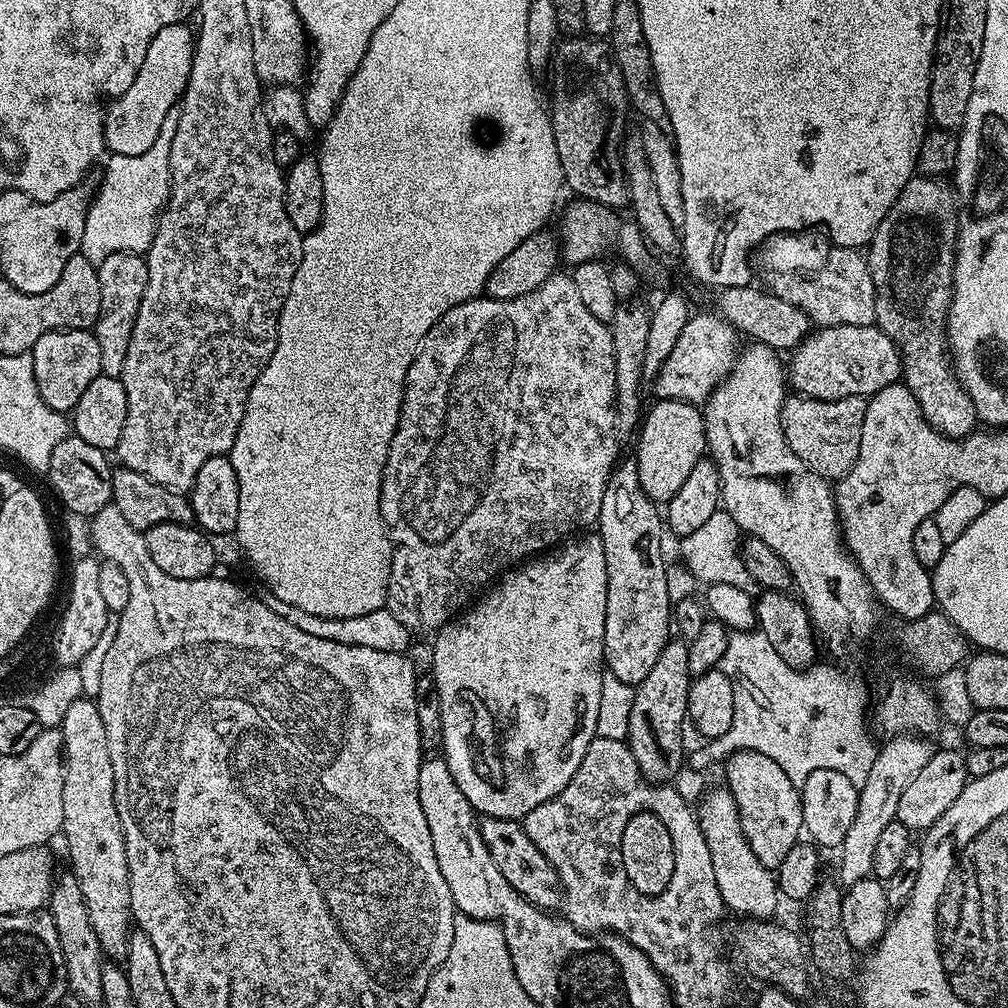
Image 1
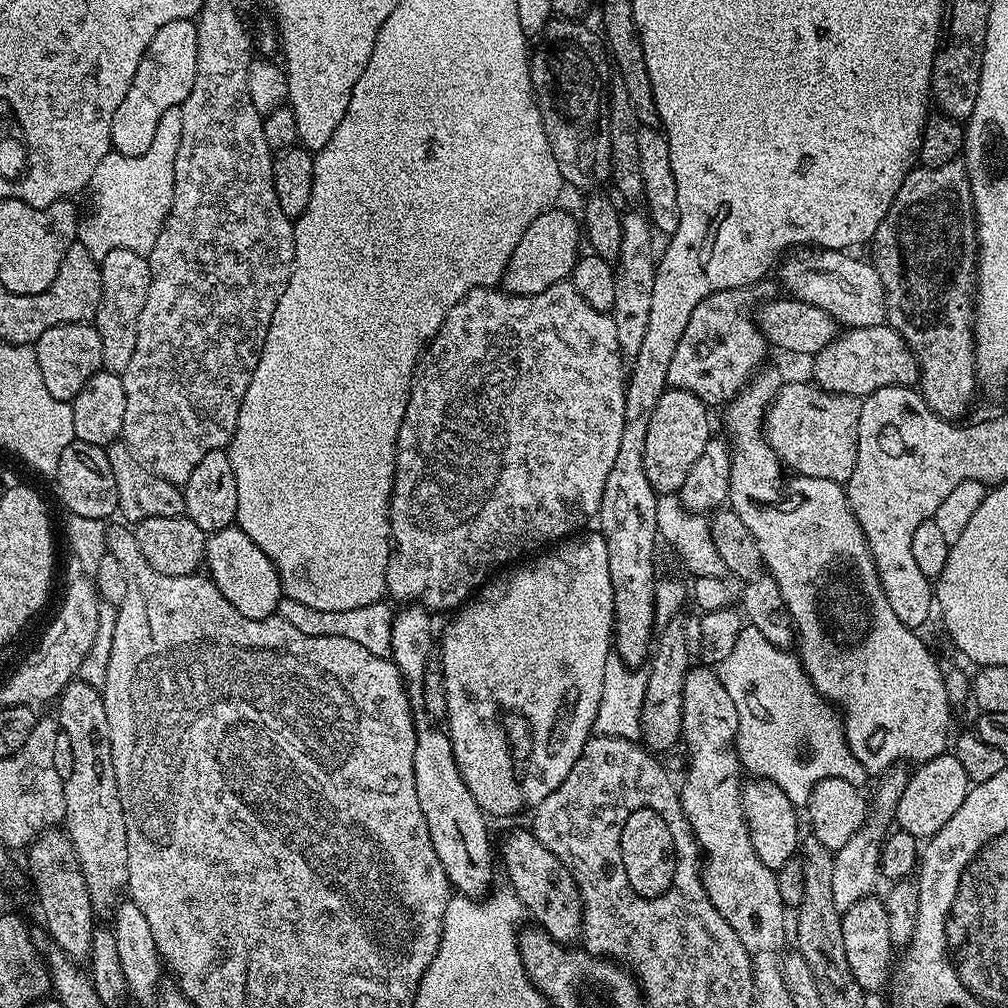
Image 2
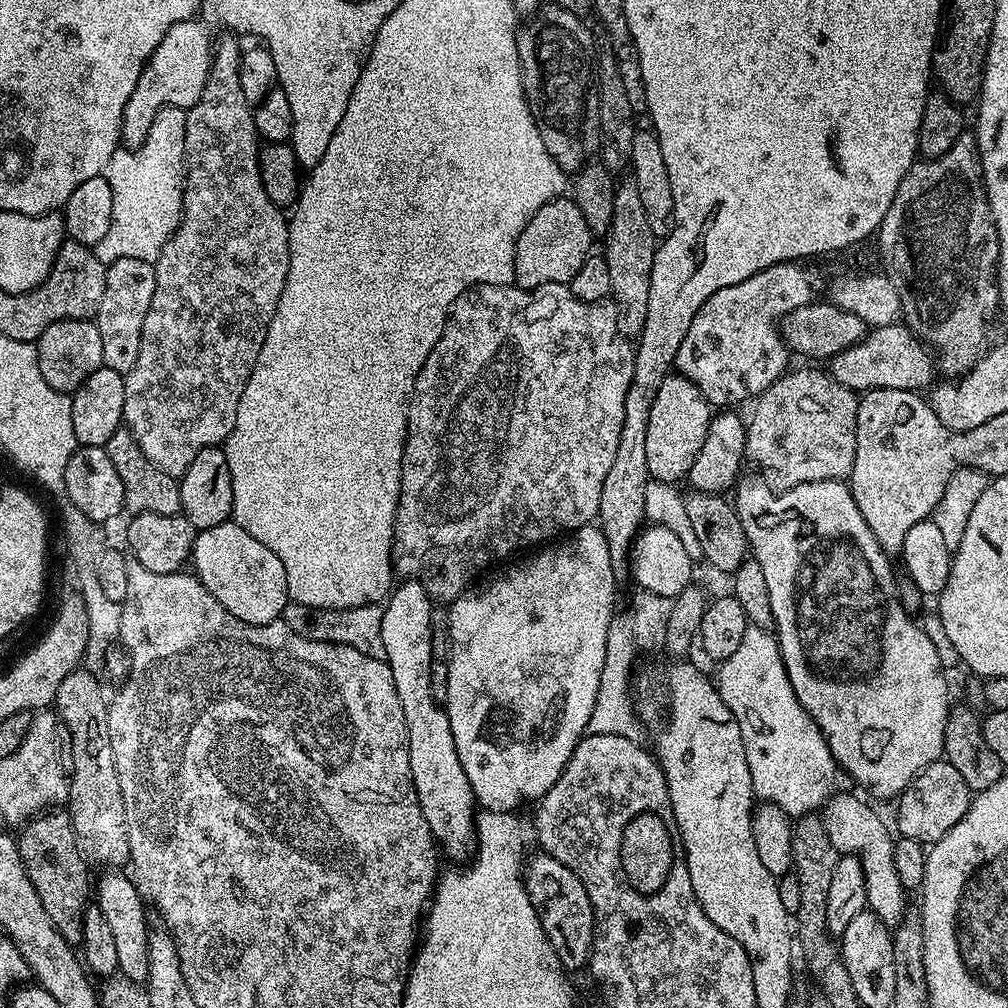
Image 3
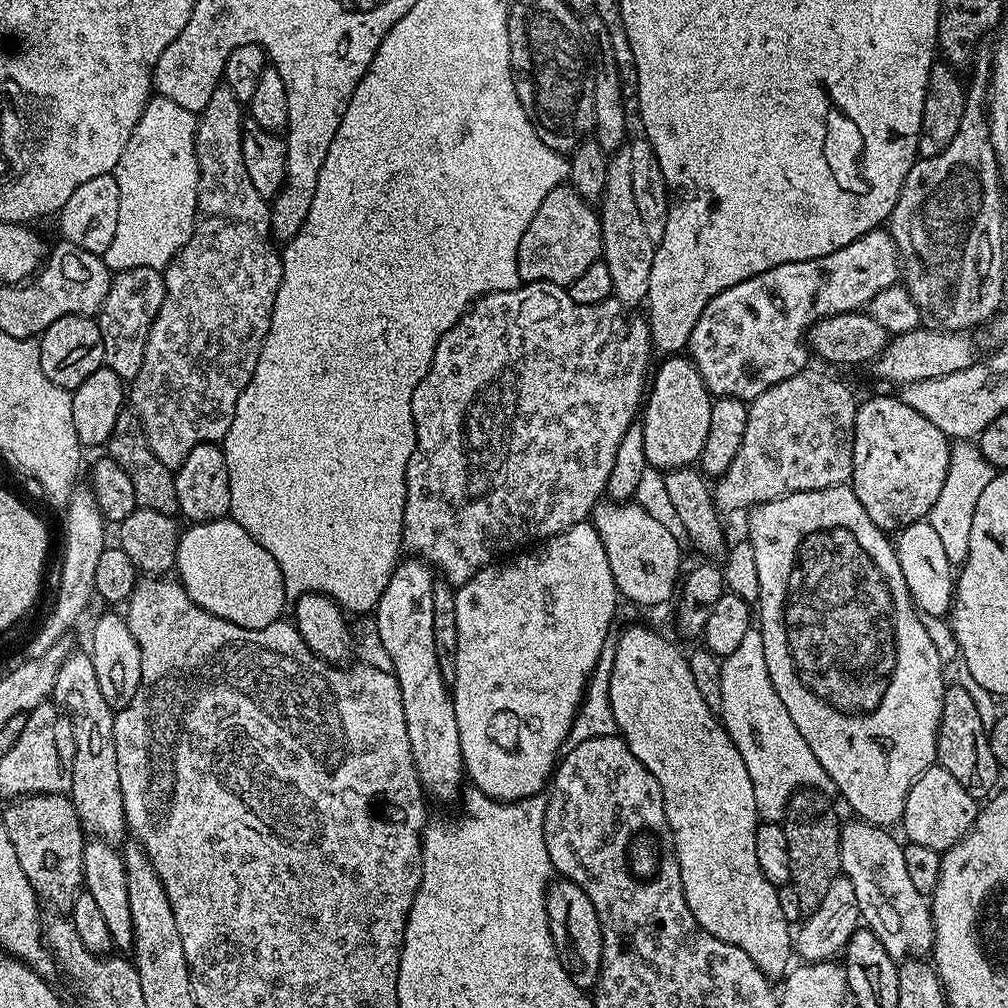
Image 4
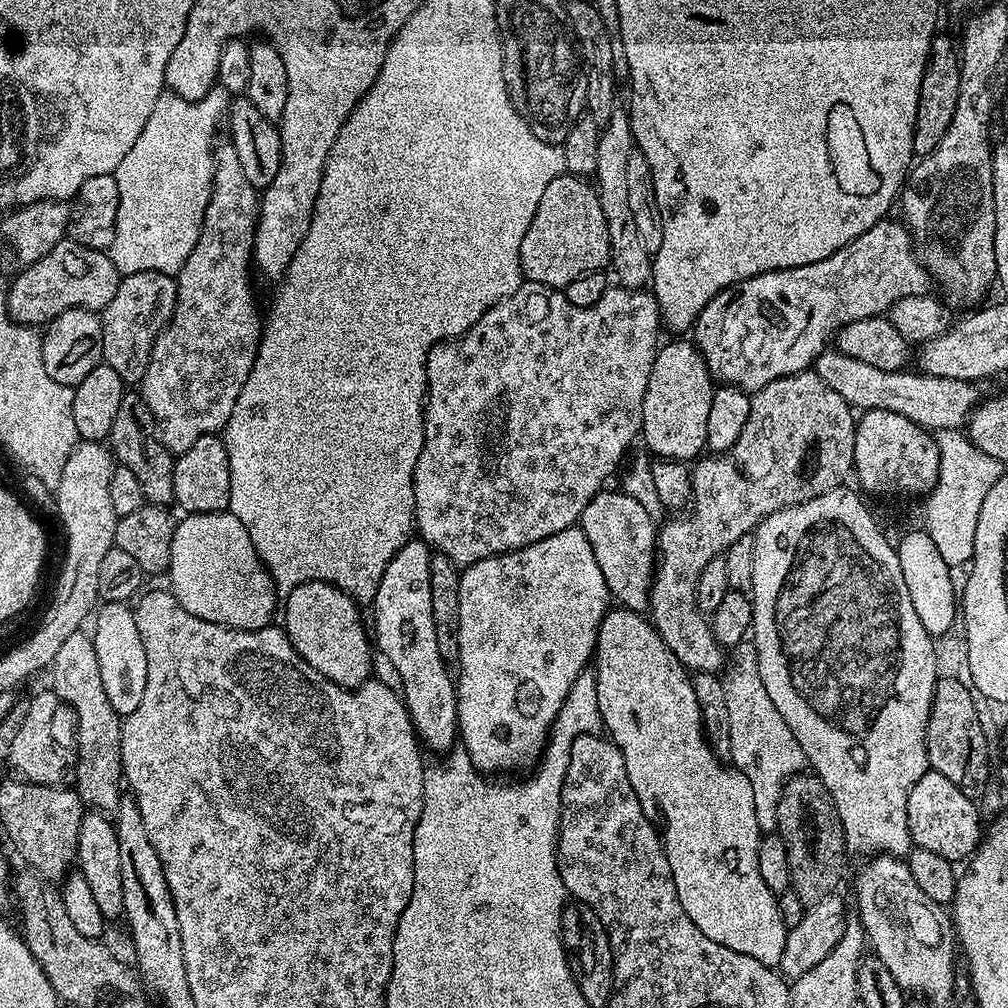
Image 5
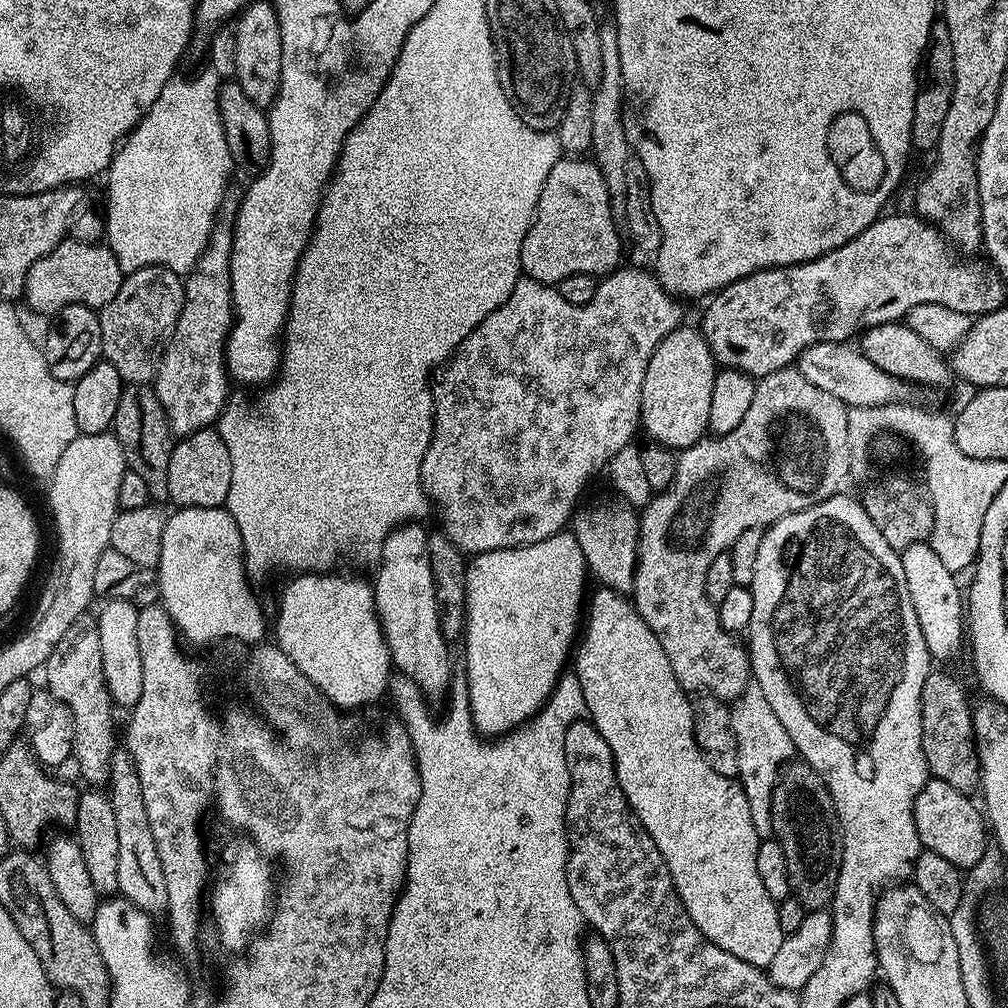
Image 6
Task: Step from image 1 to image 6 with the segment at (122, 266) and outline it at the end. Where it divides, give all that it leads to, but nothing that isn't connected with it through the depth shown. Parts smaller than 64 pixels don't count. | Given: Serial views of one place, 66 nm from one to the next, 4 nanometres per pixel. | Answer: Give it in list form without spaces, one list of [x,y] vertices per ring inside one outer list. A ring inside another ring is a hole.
[[[146,266],[142,270],[127,273],[114,298],[99,309],[100,329],[102,330],[102,356],[107,364],[114,366],[125,384],[146,384],[155,381],[156,367],[164,355],[165,343],[176,325],[180,307],[184,305],[184,280],[181,273],[166,266]]]

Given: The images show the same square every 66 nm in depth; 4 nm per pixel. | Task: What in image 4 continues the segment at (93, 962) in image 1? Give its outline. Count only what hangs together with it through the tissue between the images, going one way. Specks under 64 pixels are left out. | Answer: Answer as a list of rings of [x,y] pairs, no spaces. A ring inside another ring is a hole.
[[[47,792],[13,799],[2,818],[14,842],[22,874],[30,878],[30,886],[45,905],[53,904],[56,910],[71,909],[74,898],[84,887],[82,854],[86,833],[80,827],[78,810],[74,810],[71,795]]]

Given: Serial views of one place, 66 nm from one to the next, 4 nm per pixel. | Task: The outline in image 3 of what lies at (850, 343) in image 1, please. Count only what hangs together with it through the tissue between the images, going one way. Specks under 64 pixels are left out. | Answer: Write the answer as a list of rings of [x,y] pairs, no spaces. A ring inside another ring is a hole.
[[[902,322],[871,329],[864,339],[850,346],[850,350],[842,350],[842,354],[830,361],[832,377],[857,394],[872,388],[920,392],[933,383],[932,372],[934,376],[933,353]]]

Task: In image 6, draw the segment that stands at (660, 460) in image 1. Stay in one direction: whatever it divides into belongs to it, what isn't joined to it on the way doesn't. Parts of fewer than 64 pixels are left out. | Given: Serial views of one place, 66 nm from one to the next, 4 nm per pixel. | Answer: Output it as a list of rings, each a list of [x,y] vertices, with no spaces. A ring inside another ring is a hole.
[[[699,327],[675,328],[654,350],[650,366],[646,366],[646,379],[642,381],[642,402],[640,403],[640,423],[643,431],[649,432],[651,439],[669,450],[683,450],[705,439],[710,422],[710,397],[714,390],[714,378],[718,371],[716,359],[712,357],[710,346]]]

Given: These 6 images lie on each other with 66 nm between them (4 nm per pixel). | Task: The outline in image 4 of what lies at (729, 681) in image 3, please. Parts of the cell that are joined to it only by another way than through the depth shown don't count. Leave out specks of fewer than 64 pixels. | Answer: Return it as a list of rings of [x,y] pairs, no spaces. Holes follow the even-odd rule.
[[[759,627],[746,630],[738,650],[723,657],[720,668],[722,723],[734,746],[738,746],[742,762],[746,762],[750,782],[754,782],[759,819],[764,822],[783,821],[784,809],[798,791],[831,793],[832,780],[826,770],[822,770],[822,762],[814,758],[806,738],[802,738],[798,732],[798,726],[794,726],[794,718],[786,714],[786,706],[782,706],[782,698],[778,698],[778,690],[774,690],[770,682],[770,670],[766,670],[766,650]]]

